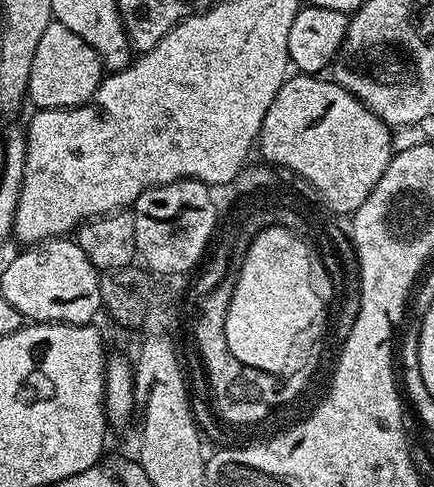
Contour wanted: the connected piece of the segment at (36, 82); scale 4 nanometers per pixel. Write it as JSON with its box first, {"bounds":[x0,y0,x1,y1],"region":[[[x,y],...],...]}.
{"bounds":[27,23,106,109],"region":[[[53,23],[46,26],[42,39],[38,41],[38,50],[34,50],[34,66],[30,66],[30,82],[27,99],[33,109],[41,108],[77,108],[91,100],[104,79],[106,69],[100,62],[100,56],[74,30]]]}

